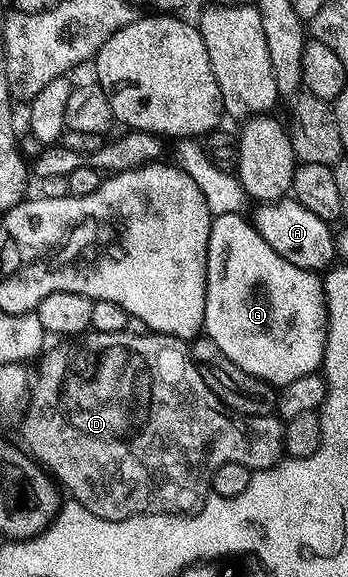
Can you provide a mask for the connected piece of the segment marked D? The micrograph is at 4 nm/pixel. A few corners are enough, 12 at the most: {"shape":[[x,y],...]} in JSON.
{"shape":[[175,336],[42,353],[26,451],[97,518],[284,459]]}

